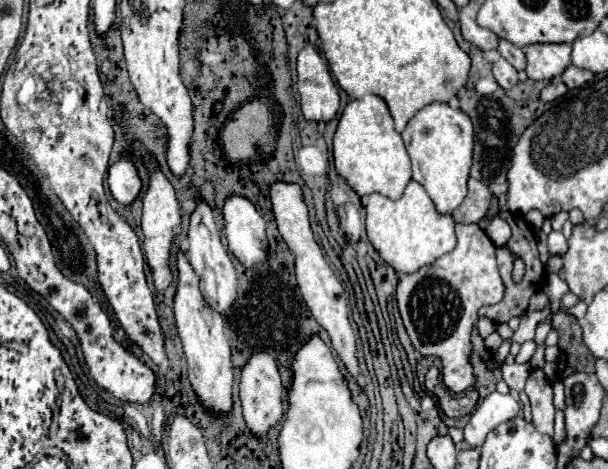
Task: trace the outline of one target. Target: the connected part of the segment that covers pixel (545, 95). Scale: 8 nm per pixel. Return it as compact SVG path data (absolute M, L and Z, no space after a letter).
M554 79L554 81L550 81L550 85L546 85L546 87L542 89L540 99L542 99L544 103L548 103L548 101L558 99L558 97L560 97L560 95L564 95L566 91L568 91L568 87L566 87L560 79Z

